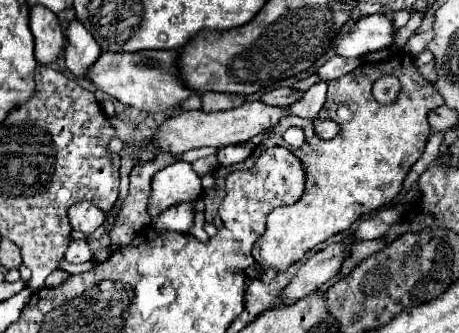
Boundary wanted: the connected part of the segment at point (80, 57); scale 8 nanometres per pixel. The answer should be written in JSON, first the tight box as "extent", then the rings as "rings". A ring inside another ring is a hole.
{"extent":[64,21,102,77],"rings":[[[72,21],[68,25],[66,39],[68,39],[68,45],[66,45],[66,51],[64,51],[66,67],[76,77],[84,77],[84,73],[90,69],[92,61],[96,61],[96,57],[100,57],[102,49],[96,43],[96,39],[78,21]]]}

